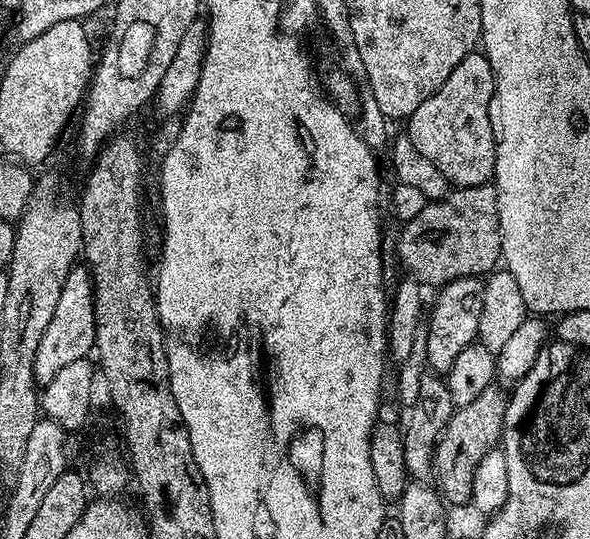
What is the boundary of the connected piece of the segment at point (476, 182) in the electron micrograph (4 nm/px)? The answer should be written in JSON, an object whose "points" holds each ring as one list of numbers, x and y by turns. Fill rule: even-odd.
{"points":[[475,52,464,56,452,76,412,112,405,123,405,137,416,144,420,156,432,160,449,180,451,187,484,186,493,179,496,144,490,119,490,101,494,95,494,73,485,54]]}

